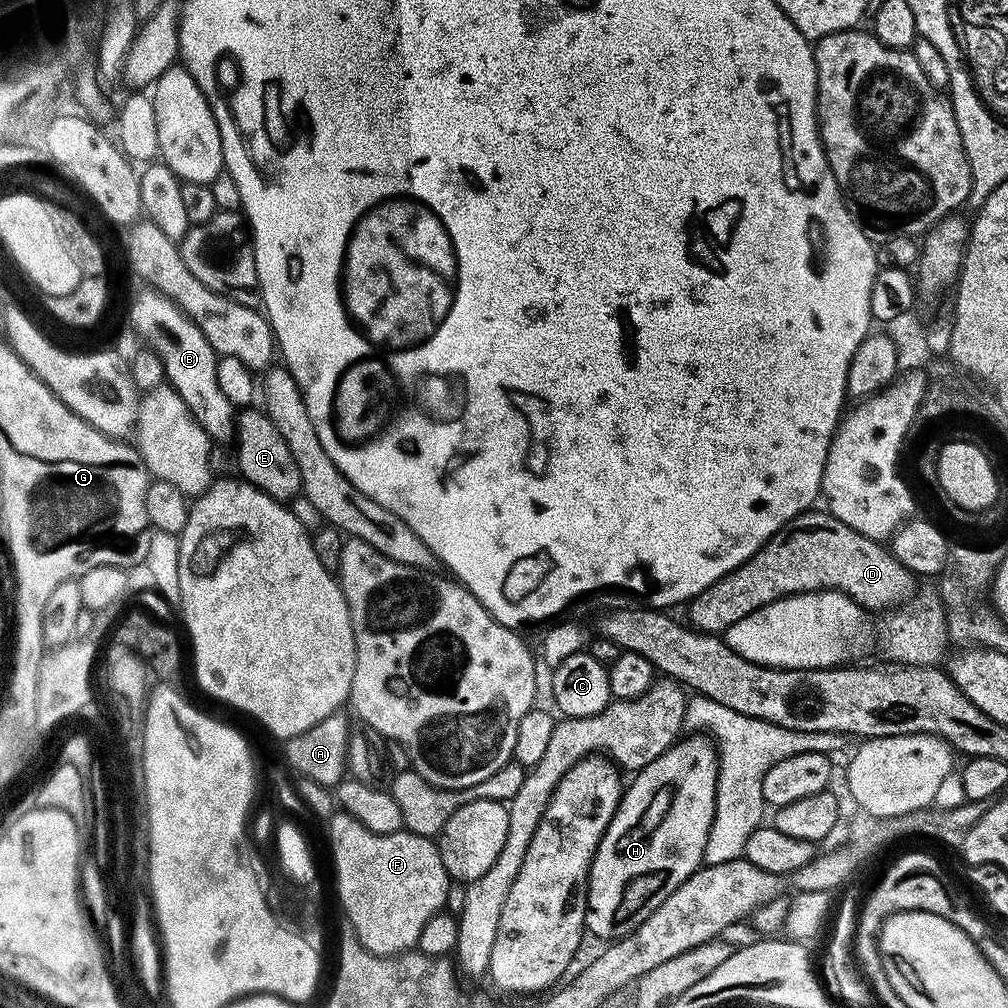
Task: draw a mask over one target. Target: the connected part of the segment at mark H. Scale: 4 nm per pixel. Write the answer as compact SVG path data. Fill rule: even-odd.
M685 735L679 742L667 748L661 756L654 758L654 762L650 762L645 768L640 769L631 777L632 785L629 788L627 785L623 789L618 810L614 814L610 826L604 831L604 837L600 840L600 845L594 854L590 874L588 875L588 905L586 906L584 922L587 931L591 935L593 932L598 939L604 940L603 942L620 940L623 936L629 936L638 926L642 926L642 922L646 922L646 918L650 918L650 914L654 914L654 910L658 910L658 906L662 906L662 902L666 902L666 898L670 898L670 894L674 894L674 890L678 890L678 886L682 886L682 882L686 882L686 878L693 876L704 864L706 838L710 834L710 826L716 813L716 779L718 778L720 765L715 743L707 735L692 735L696 736Z

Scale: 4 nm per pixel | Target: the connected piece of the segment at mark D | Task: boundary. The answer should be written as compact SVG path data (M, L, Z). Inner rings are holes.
M827 510L816 511L802 512L788 524L783 524L745 564L730 570L722 578L718 578L718 582L687 601L687 623L698 632L724 634L730 626L742 622L742 618L754 614L759 608L765 608L767 604L773 604L784 596L796 596L800 592L843 592L864 610L899 609L911 601L908 599L911 598L912 591L913 596L917 591L914 575L898 558L892 556L891 551L881 541L858 534L858 530L846 526L846 522L842 522Z

